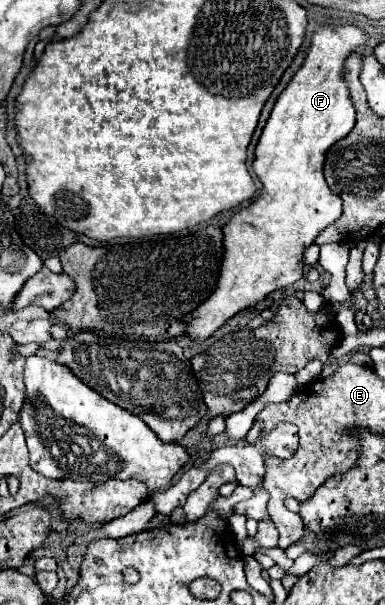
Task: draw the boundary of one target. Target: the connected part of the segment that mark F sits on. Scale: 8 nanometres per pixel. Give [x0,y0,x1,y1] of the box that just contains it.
[190,24,368,340]

